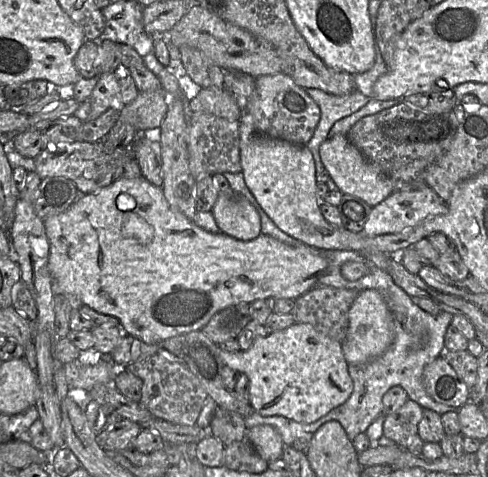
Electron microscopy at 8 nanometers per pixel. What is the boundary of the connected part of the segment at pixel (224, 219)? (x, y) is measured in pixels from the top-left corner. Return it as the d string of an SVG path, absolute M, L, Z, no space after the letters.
M233 191L220 193L211 210L221 233L241 241L261 235L261 220L255 207Z

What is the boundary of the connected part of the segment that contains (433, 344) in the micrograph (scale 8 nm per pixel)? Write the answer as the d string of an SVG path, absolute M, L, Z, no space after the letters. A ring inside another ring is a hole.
M345 250L323 251L328 260L328 267L320 276L316 286L334 287L349 290L367 290L374 289L378 291L386 301L394 320L394 338L391 345L379 357L372 361L362 364L348 364L350 377L353 381L353 392L349 399L331 410L328 414L313 423L300 423L282 416L261 416L253 411L245 417L245 426L248 429L266 424L277 430L284 445L292 445L295 439L300 438L305 433L314 433L329 421L338 421L344 428L348 438L354 440L355 437L366 432L368 427L382 414L382 398L384 394L392 387L402 387L408 395L408 398L418 403L423 409L433 410L440 415L448 411L457 411L460 408L447 406L436 402L427 393L423 383L424 368L439 356L443 355L445 350L444 337L447 328L451 324L453 314L441 311L438 314L430 314L422 310L414 303L401 287L396 285L392 277L384 270L376 267L365 257L360 257L353 253L345 253ZM348 262L358 262L367 266L367 273L358 280L349 281L342 276L342 266Z

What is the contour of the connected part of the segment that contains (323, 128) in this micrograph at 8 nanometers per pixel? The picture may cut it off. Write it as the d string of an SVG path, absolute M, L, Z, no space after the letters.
M315 88L304 90L320 108L319 123L306 145L312 153L316 174L320 174L326 169L320 158L319 147L328 138L332 126L336 121L361 109L370 98L364 96L358 90L344 96L328 94Z

